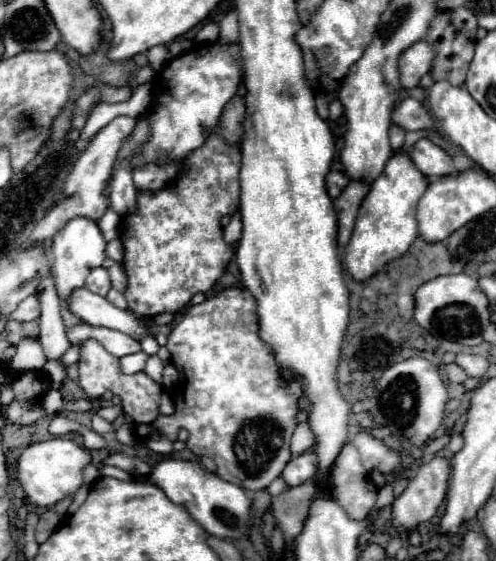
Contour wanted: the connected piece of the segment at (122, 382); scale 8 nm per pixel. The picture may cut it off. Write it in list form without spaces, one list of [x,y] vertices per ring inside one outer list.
[[[89,339],[89,343],[83,343],[81,347],[81,359],[79,359],[79,385],[87,393],[89,399],[99,399],[105,393],[113,393],[121,399],[123,413],[129,415],[135,423],[153,423],[159,417],[159,399],[161,399],[161,387],[149,379],[145,373],[133,373],[125,375],[121,371],[119,359],[111,353],[107,353],[101,343],[95,339]]]

